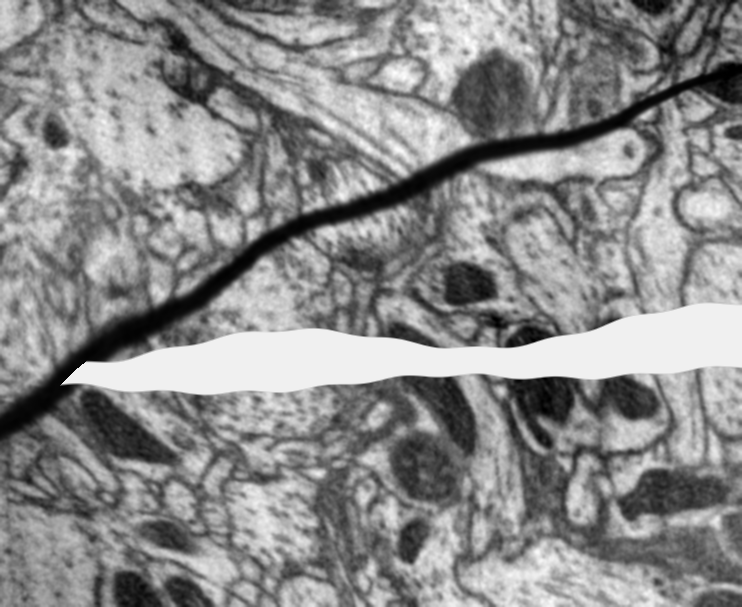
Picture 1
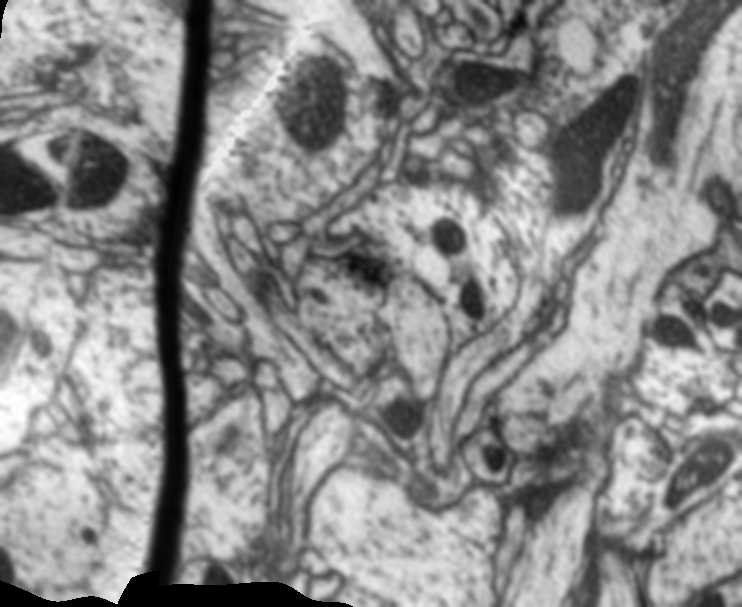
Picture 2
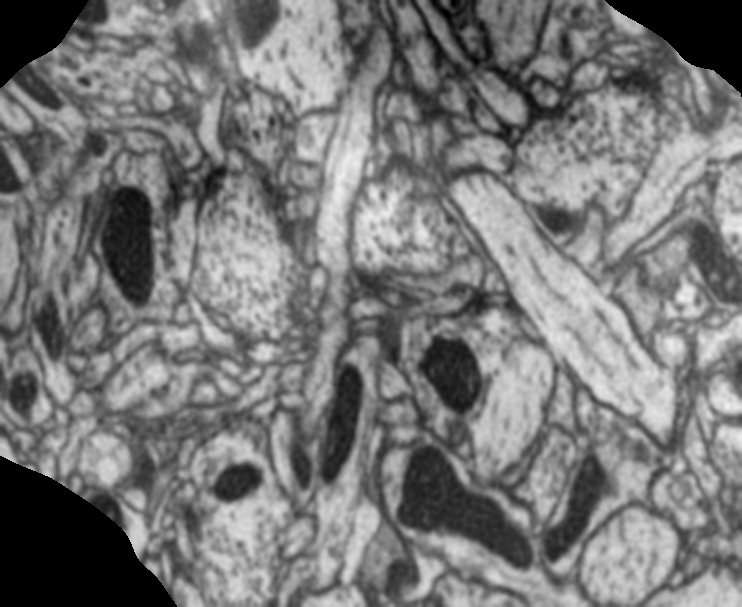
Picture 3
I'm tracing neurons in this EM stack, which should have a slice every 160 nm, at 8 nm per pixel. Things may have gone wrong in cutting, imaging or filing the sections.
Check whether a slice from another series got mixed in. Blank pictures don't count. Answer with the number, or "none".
none

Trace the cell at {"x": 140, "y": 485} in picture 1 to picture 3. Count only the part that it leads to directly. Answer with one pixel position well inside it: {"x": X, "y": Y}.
{"x": 84, "y": 280}

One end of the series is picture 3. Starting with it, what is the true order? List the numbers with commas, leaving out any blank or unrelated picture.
3, 1, 2

